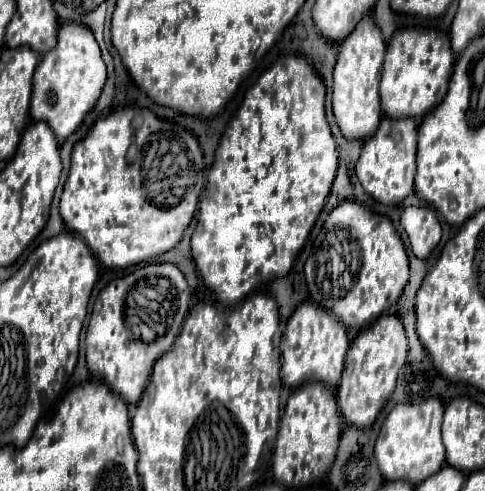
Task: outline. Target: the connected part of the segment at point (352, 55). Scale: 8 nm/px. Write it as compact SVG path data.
M363 17L355 31L339 43L339 55L335 65L335 85L333 85L333 115L347 139L365 141L375 133L381 121L381 105L379 105L379 77L383 69L385 57L385 41L371 17Z

